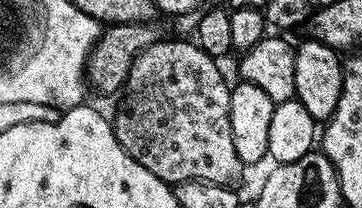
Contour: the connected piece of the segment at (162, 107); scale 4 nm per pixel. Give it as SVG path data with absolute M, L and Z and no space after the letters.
M158 39L156 44L147 46L147 50L143 50L135 58L129 71L129 77L125 79L123 95L120 97L120 99L122 98L121 105L118 106L117 113L112 113L111 116L115 138L119 142L119 146L123 146L123 150L127 150L127 154L131 154L131 158L135 158L135 162L139 162L139 166L147 166L147 170L151 170L151 174L155 174L155 178L159 178L164 184L176 186L188 180L202 180L203 182L215 182L219 186L240 185L243 165L239 154L235 154L235 138L231 138L230 85L228 83L225 85L225 76L217 69L218 61L214 57L204 52L192 39L177 39L181 40Z

